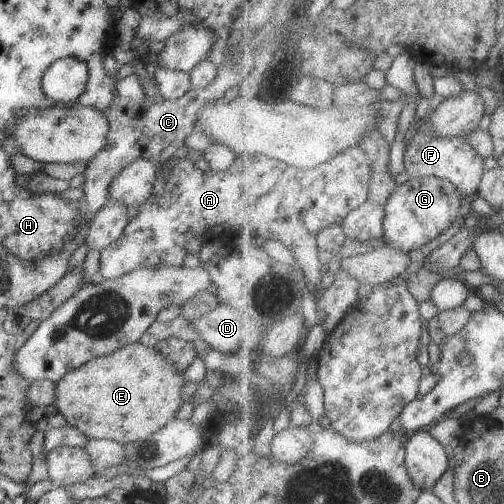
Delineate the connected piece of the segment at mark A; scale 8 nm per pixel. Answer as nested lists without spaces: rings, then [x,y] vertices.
[[[361,144],[350,147],[332,160],[317,166],[314,170],[298,170],[298,167],[287,162],[260,153],[236,156],[233,163],[223,171],[214,172],[212,169],[202,171],[195,168],[194,163],[181,156],[176,160],[165,180],[165,191],[162,196],[148,197],[139,205],[139,213],[134,220],[126,225],[122,236],[101,250],[97,278],[115,279],[126,273],[137,271],[143,266],[152,268],[163,265],[182,267],[184,258],[188,254],[186,245],[190,238],[204,234],[214,224],[216,226],[226,224],[232,232],[234,230],[240,232],[240,228],[238,228],[240,220],[242,220],[244,230],[250,230],[250,220],[252,220],[252,230],[258,230],[268,240],[280,240],[292,250],[305,274],[307,293],[313,292],[310,290],[316,287],[314,294],[317,297],[323,297],[326,292],[322,288],[322,274],[324,276],[325,267],[320,262],[321,246],[319,245],[322,228],[331,227],[332,224],[342,225],[349,214],[364,206],[371,197],[373,178],[374,169],[371,156],[368,149]]]

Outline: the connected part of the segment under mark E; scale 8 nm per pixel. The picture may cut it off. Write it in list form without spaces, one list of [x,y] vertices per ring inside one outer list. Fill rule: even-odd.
[[[140,342],[130,343],[68,371],[55,383],[53,405],[69,427],[75,427],[89,439],[106,439],[125,445],[145,439],[175,418],[183,404],[181,388],[185,384],[184,375],[154,347],[145,347]]]

